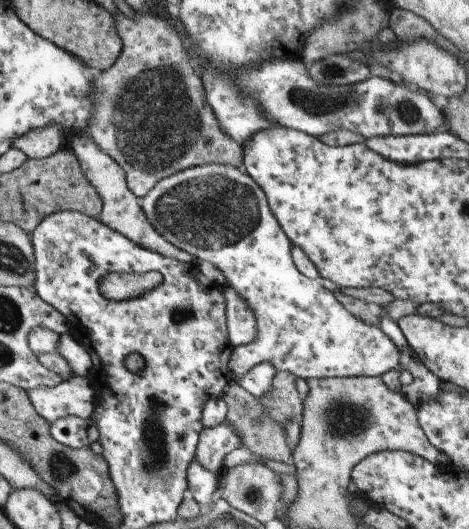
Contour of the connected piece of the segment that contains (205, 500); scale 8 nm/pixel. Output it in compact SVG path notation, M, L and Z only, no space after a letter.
M192 459L189 462L186 469L187 491L197 504L212 508L211 496L217 489L216 480L217 475L201 468L201 464L197 464L197 460Z

